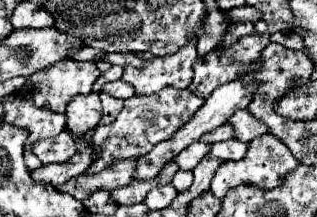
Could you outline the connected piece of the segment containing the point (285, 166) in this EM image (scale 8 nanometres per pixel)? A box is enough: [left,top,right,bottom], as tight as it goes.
[211,134,299,200]

